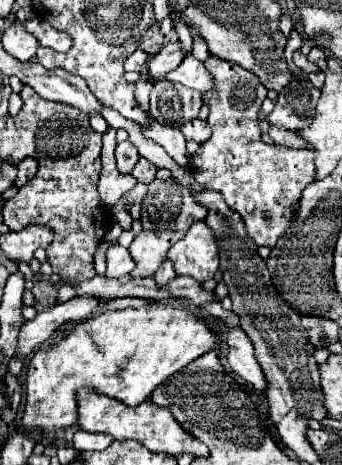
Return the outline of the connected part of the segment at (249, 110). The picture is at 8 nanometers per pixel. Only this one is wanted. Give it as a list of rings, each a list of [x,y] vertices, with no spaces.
[[[210,56],[204,62],[204,66],[214,76],[214,88],[208,90],[202,96],[204,104],[210,108],[206,122],[212,128],[212,136],[192,154],[190,172],[192,172],[192,176],[196,178],[198,184],[202,184],[210,190],[222,192],[226,204],[242,216],[248,236],[258,246],[272,248],[276,244],[278,236],[282,236],[286,232],[286,220],[290,220],[292,214],[298,210],[302,190],[314,178],[314,154],[310,150],[286,148],[286,146],[280,146],[280,144],[266,144],[262,140],[262,132],[260,132],[260,126],[258,126],[258,110],[260,110],[262,100],[266,98],[268,90],[260,84],[260,80],[252,72],[244,70],[238,64],[230,64],[226,60],[220,60],[216,56]]]

